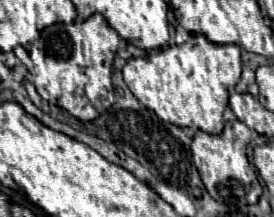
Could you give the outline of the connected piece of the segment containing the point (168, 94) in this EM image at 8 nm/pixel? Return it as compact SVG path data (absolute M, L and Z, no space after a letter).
M196 34L180 46L168 46L144 58L130 58L124 66L124 82L132 94L164 122L176 126L196 126L208 134L220 134L224 128L224 110L228 90L240 80L240 46L214 44Z

